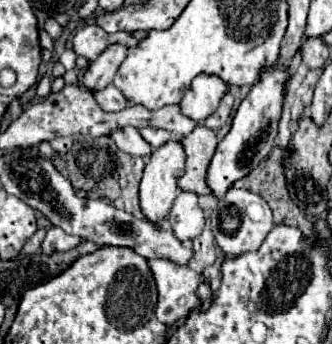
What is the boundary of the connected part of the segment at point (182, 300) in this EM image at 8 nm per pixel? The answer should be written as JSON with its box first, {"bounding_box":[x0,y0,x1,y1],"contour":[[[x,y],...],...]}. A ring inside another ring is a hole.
{"bounding_box":[149,259,201,325],"contour":[[[161,259],[149,261],[149,267],[157,281],[159,301],[155,313],[161,323],[171,325],[201,309],[201,301],[197,297],[201,275],[197,271],[187,265],[173,265],[173,261]]]}

